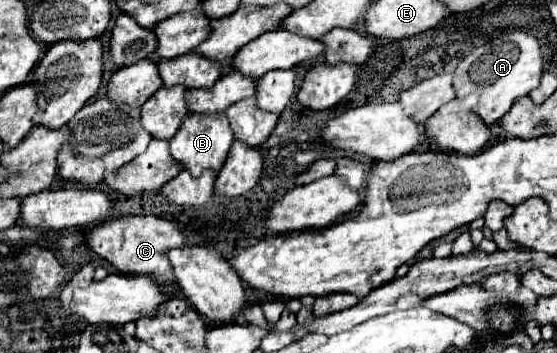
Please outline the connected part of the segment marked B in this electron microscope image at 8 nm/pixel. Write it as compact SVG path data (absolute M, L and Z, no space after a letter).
M192 112L184 118L180 130L170 140L170 154L178 162L182 162L186 170L190 170L192 174L200 174L206 168L220 170L228 156L232 142L234 142L234 132L230 130L230 124L224 112L214 112L214 114L194 114Z

